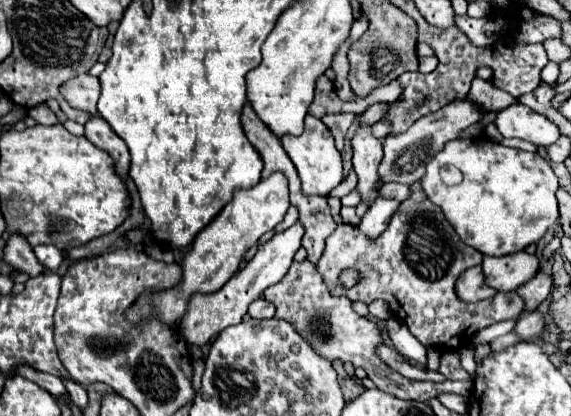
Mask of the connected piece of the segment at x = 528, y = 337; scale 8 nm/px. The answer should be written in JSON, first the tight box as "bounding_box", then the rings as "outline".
{"bounding_box":[512,308,544,342],"outline":[[[538,308],[520,314],[512,332],[518,334],[524,342],[536,342],[544,332],[544,314]]]}

